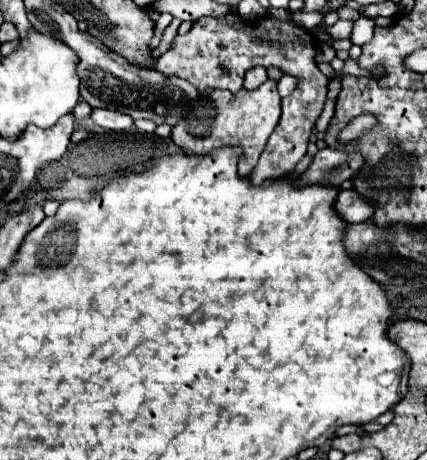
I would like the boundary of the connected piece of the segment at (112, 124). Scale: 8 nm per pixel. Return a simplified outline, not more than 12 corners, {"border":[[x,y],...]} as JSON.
{"border":[[92,109],[90,119],[106,131],[134,127],[132,117]]}

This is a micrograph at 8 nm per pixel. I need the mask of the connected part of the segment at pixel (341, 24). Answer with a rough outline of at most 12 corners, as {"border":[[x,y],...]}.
{"border":[[338,19],[324,25],[332,39],[346,39],[352,33],[352,21]]}

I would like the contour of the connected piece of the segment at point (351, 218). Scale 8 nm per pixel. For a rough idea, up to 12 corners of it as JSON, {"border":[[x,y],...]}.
{"border":[[342,189],[336,211],[348,223],[372,217],[372,203]]}

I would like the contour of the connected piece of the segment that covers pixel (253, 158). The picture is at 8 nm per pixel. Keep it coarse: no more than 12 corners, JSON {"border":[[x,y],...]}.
{"border":[[276,81],[198,93],[172,127],[190,155],[240,145],[248,177],[280,119]]}

